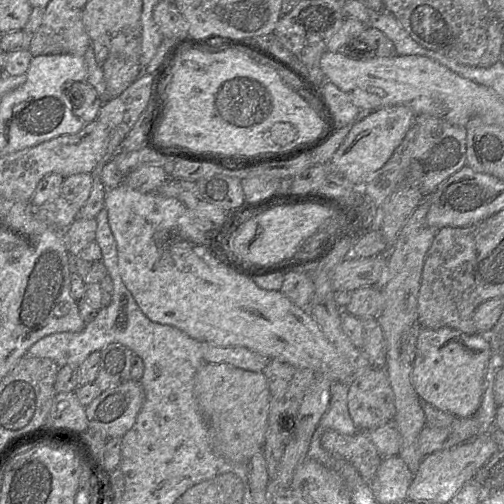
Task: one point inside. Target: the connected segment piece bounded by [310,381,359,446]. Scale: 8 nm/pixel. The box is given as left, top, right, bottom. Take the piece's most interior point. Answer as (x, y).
(337, 417)

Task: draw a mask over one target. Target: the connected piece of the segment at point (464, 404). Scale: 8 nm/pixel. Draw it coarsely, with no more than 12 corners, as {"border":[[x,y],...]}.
{"border":[[417,326],[411,382],[455,417],[479,407],[486,335]]}

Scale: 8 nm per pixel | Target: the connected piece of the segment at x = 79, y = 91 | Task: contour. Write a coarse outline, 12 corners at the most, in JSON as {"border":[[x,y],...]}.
{"border":[[87,81],[65,89],[75,115],[86,124],[98,118],[102,101]]}

